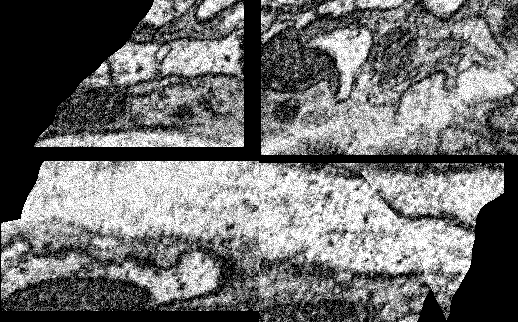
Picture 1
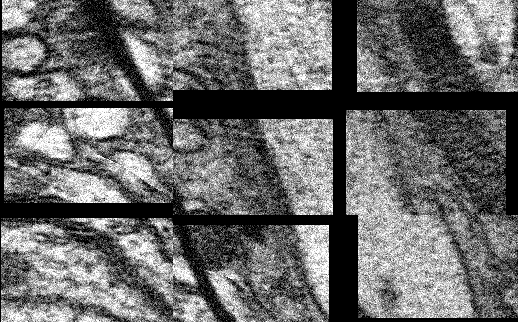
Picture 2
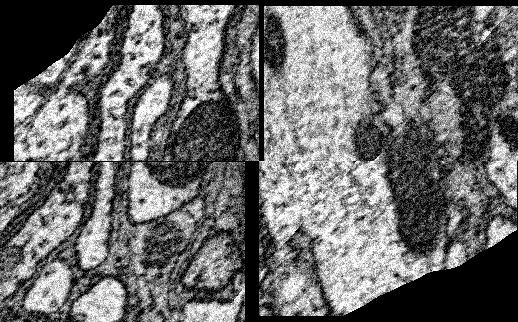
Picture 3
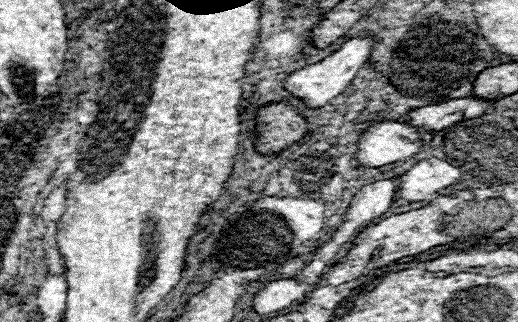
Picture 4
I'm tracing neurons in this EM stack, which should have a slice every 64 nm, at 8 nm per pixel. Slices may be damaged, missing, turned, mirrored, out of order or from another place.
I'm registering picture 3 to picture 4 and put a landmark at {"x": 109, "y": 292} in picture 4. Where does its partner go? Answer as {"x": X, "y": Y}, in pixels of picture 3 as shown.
{"x": 304, "y": 19}

